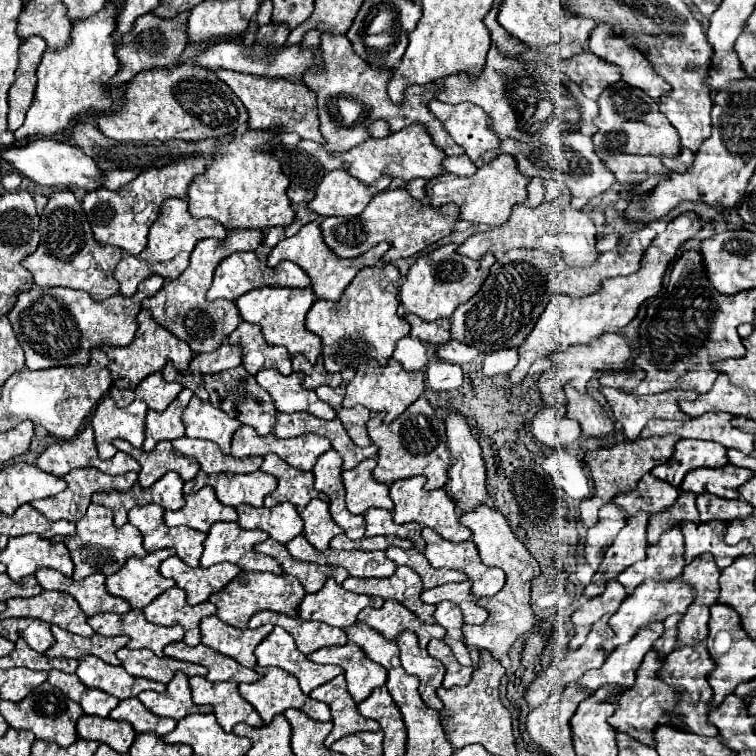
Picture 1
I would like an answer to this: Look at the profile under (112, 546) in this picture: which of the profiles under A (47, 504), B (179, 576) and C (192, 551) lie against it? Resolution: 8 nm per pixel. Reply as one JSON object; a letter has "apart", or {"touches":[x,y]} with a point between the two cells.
{"A":{"touches":[84,513]},"B":"apart","C":{"touches":[141,534]}}

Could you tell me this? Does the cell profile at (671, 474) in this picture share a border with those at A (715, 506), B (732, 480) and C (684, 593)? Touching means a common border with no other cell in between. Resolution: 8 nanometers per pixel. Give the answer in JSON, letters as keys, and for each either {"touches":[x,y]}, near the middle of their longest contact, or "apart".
{"A":"apart","B":{"touches":[700,467]},"C":"apart"}

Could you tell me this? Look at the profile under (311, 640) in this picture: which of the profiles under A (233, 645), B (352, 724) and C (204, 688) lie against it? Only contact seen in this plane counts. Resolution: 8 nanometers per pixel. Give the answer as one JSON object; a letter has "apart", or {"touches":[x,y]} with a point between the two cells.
{"A":{"touches":[261,625]},"B":"apart","C":"apart"}

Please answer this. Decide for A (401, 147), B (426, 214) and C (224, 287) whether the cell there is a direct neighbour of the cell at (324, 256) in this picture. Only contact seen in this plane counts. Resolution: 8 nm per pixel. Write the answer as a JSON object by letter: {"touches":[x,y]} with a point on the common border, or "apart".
{"A":"apart","B":{"touches":[339,255]},"C":{"touches":[289,261]}}

